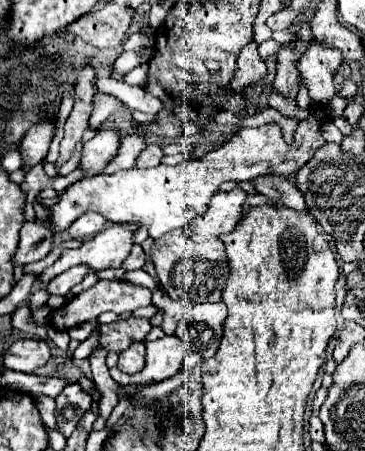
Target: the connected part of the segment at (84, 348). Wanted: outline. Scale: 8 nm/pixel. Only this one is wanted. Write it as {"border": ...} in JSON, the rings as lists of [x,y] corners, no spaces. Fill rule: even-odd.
{"border":[[[91,334],[85,342],[81,342],[81,344],[75,348],[75,352],[73,352],[73,358],[71,358],[71,360],[87,358],[87,354],[91,354],[91,350],[93,350],[93,344],[95,344],[95,338],[93,338],[93,334]]]}

